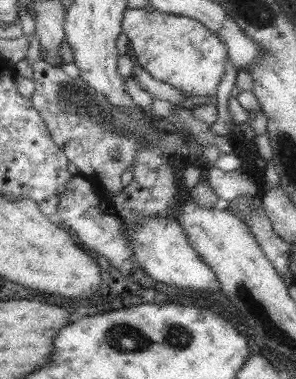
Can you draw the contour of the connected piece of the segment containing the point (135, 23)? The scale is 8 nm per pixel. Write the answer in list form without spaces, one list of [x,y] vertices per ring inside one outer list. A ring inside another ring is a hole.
[[[128,8],[125,10],[125,18],[122,23],[123,34],[127,37],[127,46],[134,62],[137,62],[143,70],[148,71],[159,82],[165,82],[173,86],[175,90],[188,96],[213,96],[223,68],[225,68],[225,56],[227,46],[219,41],[215,34],[203,23],[185,15],[167,14],[159,10],[146,8]]]

